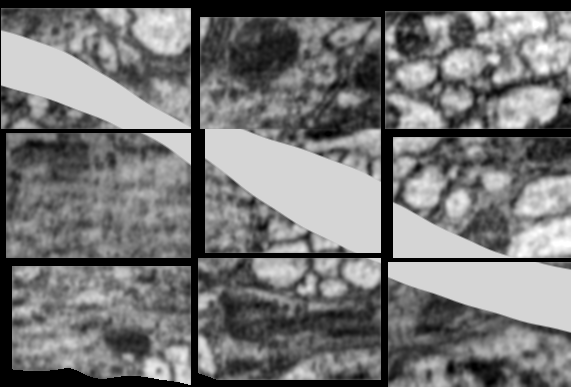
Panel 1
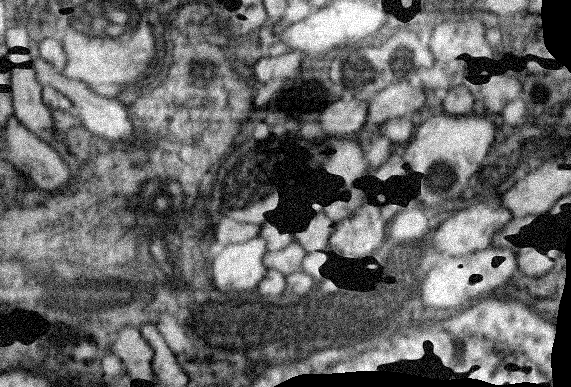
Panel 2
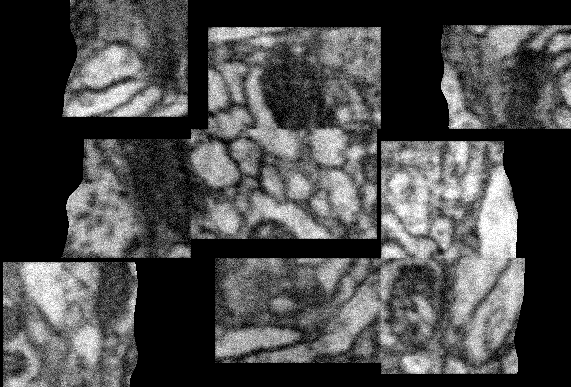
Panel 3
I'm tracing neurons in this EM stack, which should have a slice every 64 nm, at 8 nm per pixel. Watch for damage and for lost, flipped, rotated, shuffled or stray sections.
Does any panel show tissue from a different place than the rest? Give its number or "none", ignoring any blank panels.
none

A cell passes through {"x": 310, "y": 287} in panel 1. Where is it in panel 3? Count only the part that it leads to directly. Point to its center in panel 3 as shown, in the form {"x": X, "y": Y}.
{"x": 566, "y": 121}

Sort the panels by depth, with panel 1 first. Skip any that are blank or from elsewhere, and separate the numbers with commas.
1, 2, 3

